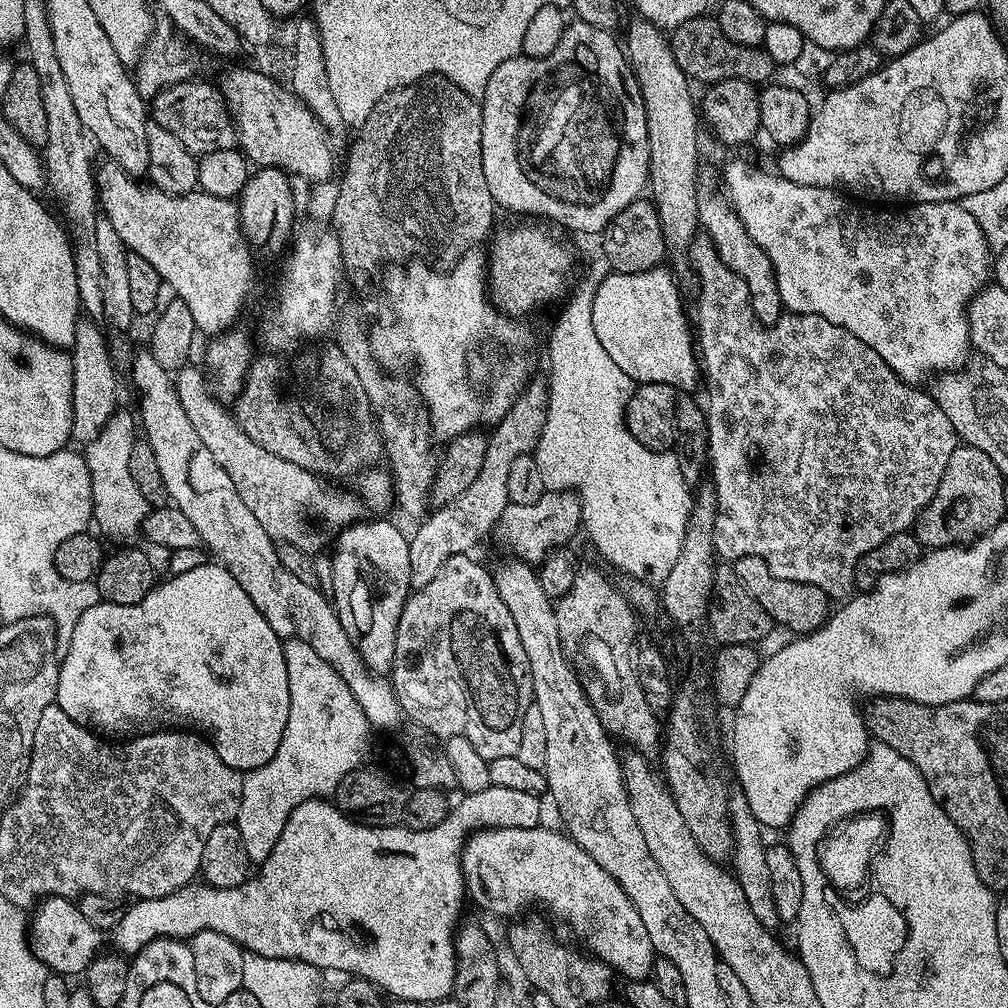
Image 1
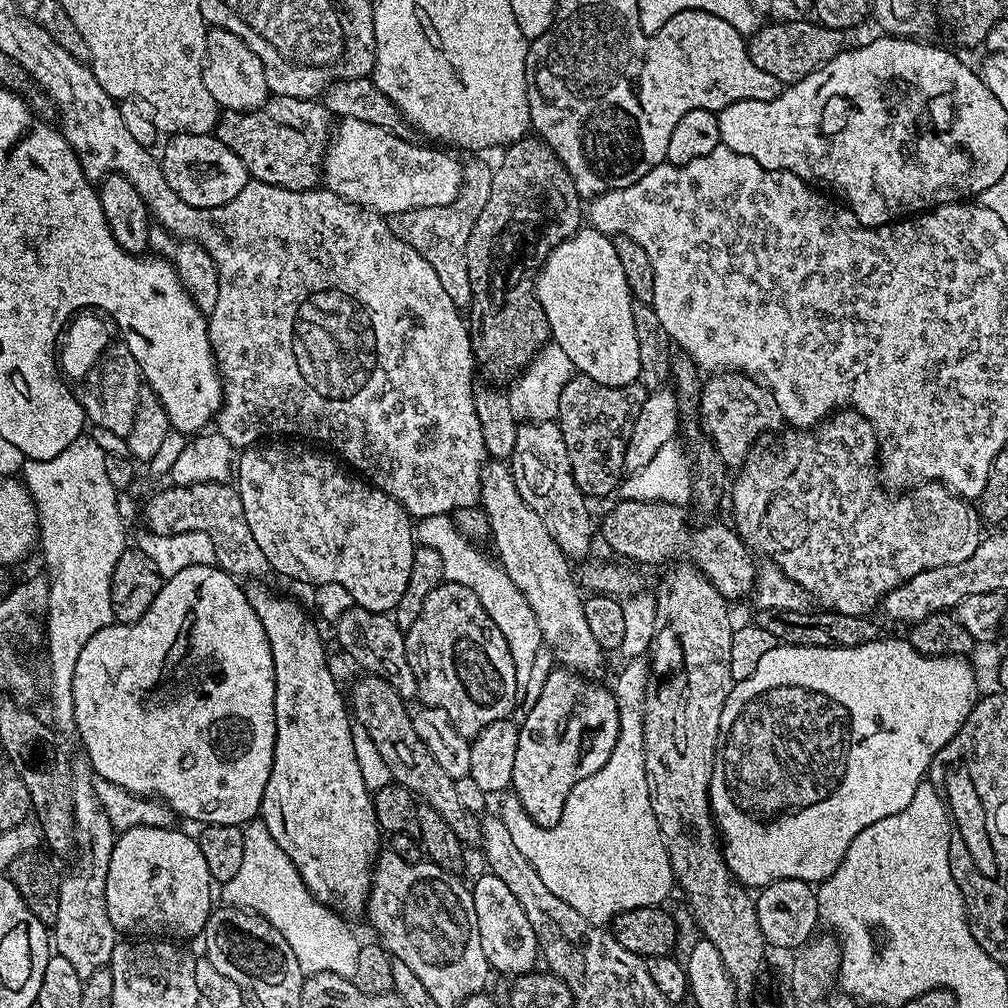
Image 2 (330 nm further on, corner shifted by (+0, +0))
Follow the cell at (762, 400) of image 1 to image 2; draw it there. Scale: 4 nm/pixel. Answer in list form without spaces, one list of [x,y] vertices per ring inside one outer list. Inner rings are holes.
[[[837,410],[828,417],[827,420],[820,421],[815,428],[811,430],[784,430],[779,433],[777,444],[772,444],[765,450],[764,456],[749,455],[744,461],[740,472],[736,476],[736,481],[731,481],[730,492],[732,488],[732,516],[734,527],[740,533],[744,543],[748,545],[753,553],[761,552],[764,558],[771,563],[777,564],[803,592],[808,593],[817,605],[833,612],[842,614],[854,614],[863,616],[871,613],[871,608],[881,603],[884,597],[890,595],[902,582],[914,578],[914,574],[922,574],[926,570],[934,570],[934,566],[954,566],[958,562],[966,562],[974,550],[978,550],[982,539],[982,517],[975,507],[962,496],[957,496],[955,492],[946,487],[945,484],[933,484],[925,482],[915,490],[907,494],[900,494],[893,498],[878,483],[878,445],[876,442],[876,431],[870,426],[870,422],[862,414],[854,410]]]

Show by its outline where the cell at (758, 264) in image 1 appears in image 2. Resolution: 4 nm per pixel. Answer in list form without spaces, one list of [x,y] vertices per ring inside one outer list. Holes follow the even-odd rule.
[[[718,372],[709,375],[700,385],[698,421],[707,439],[725,466],[743,465],[753,451],[752,443],[767,432],[779,433],[786,421],[782,410],[774,402],[772,393],[759,380],[744,372]]]

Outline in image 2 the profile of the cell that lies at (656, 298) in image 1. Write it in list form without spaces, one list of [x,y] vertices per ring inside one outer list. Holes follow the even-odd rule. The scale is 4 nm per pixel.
[[[591,226],[581,227],[569,240],[563,240],[540,265],[534,281],[536,297],[546,314],[551,343],[562,346],[566,358],[579,375],[589,376],[602,386],[626,386],[640,379],[638,366],[638,337],[634,334],[634,297],[622,274],[618,250],[614,250],[612,237]]]

